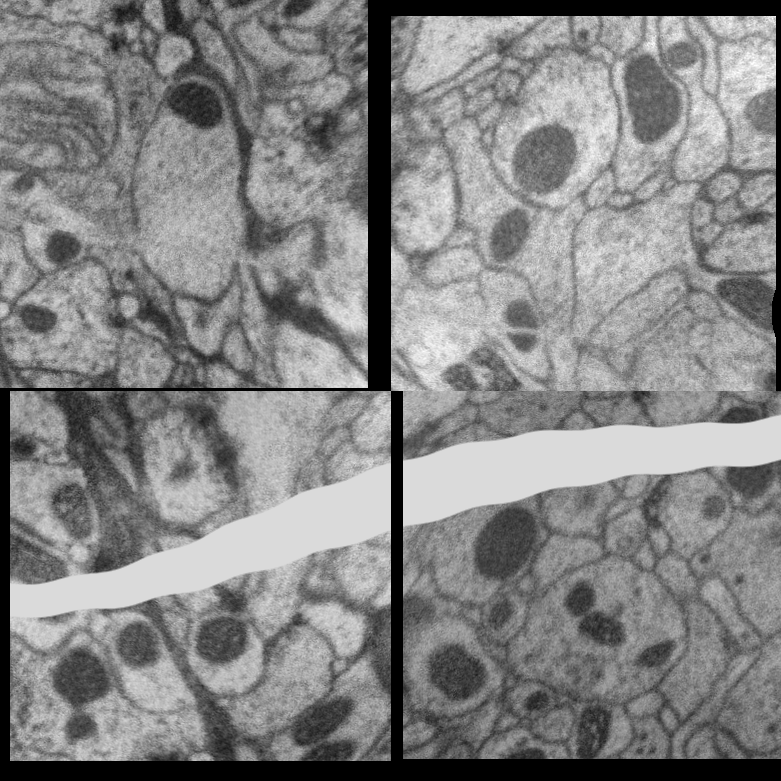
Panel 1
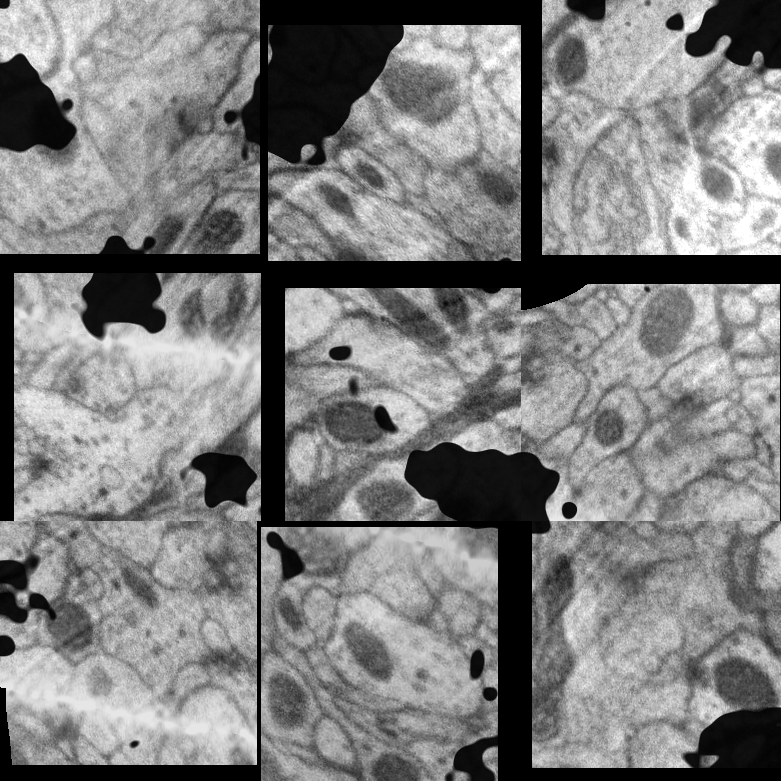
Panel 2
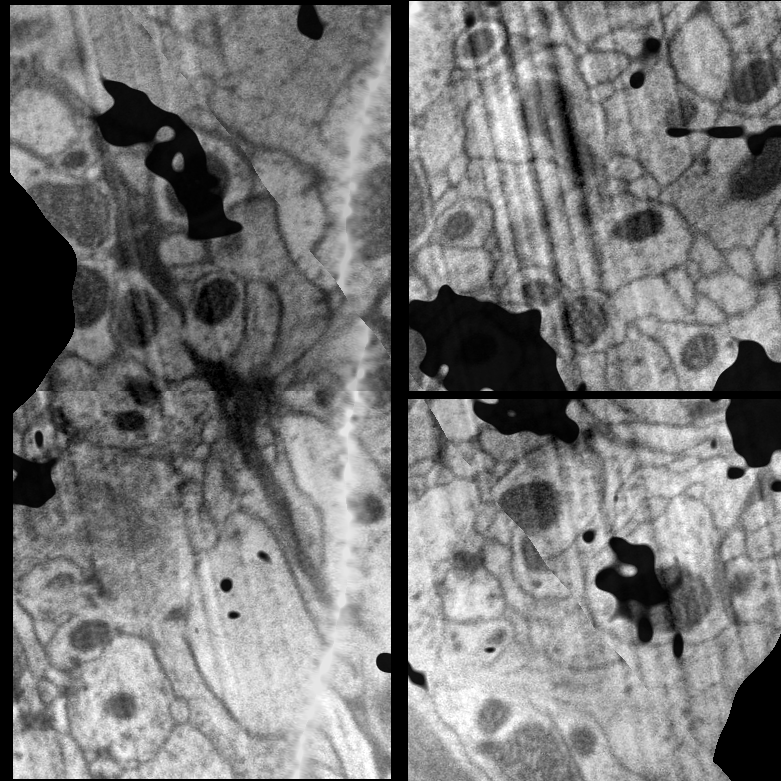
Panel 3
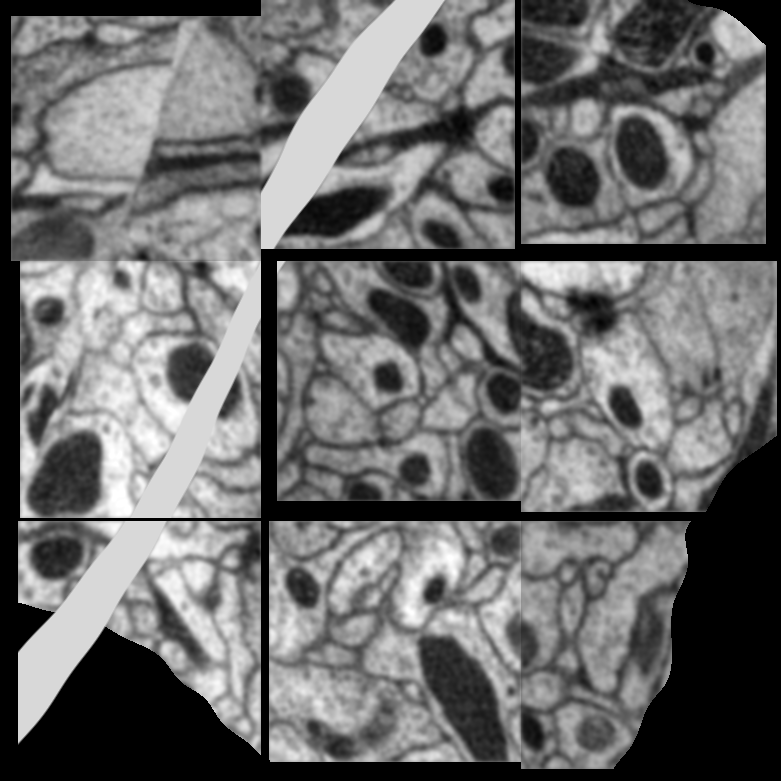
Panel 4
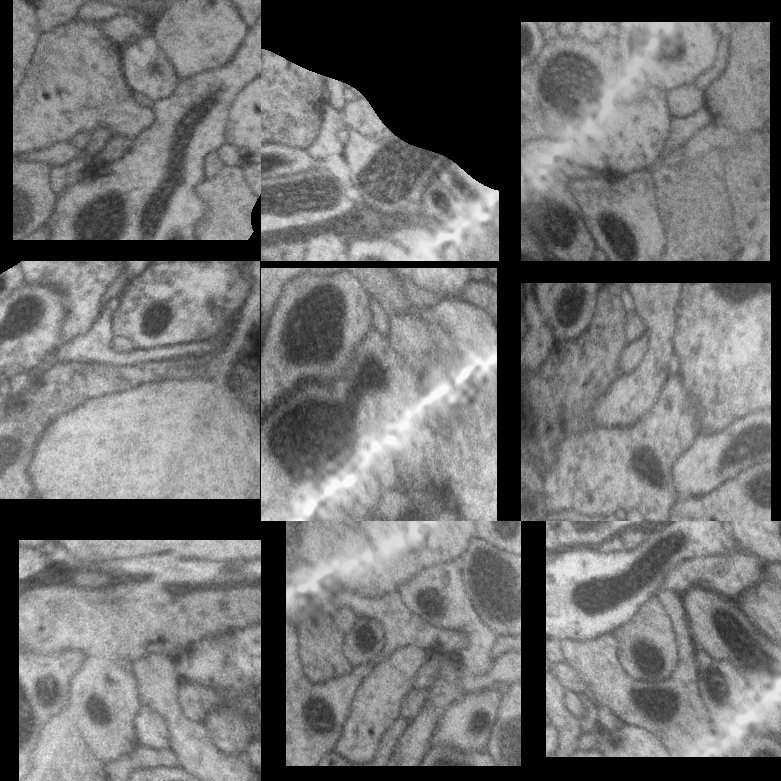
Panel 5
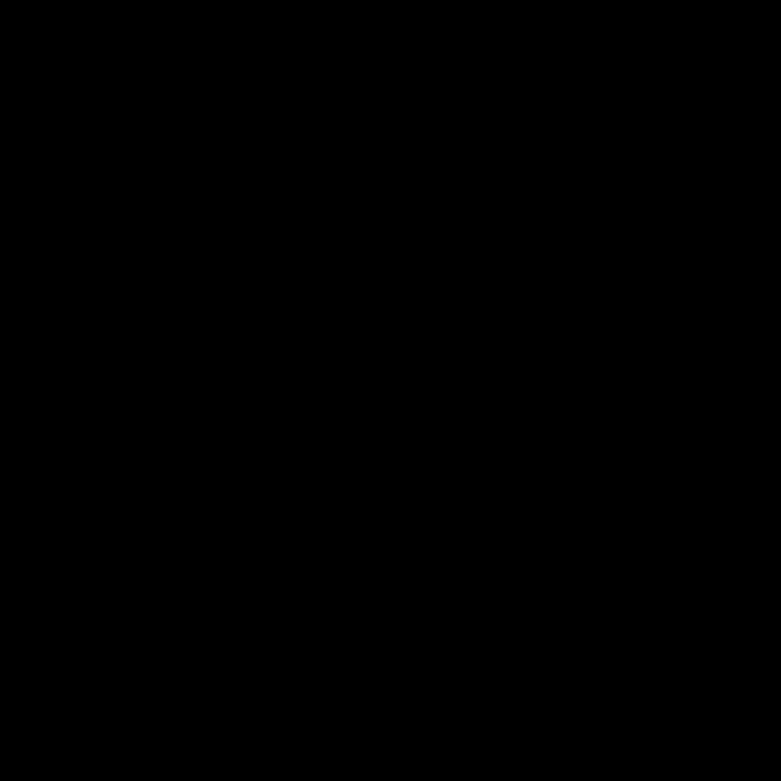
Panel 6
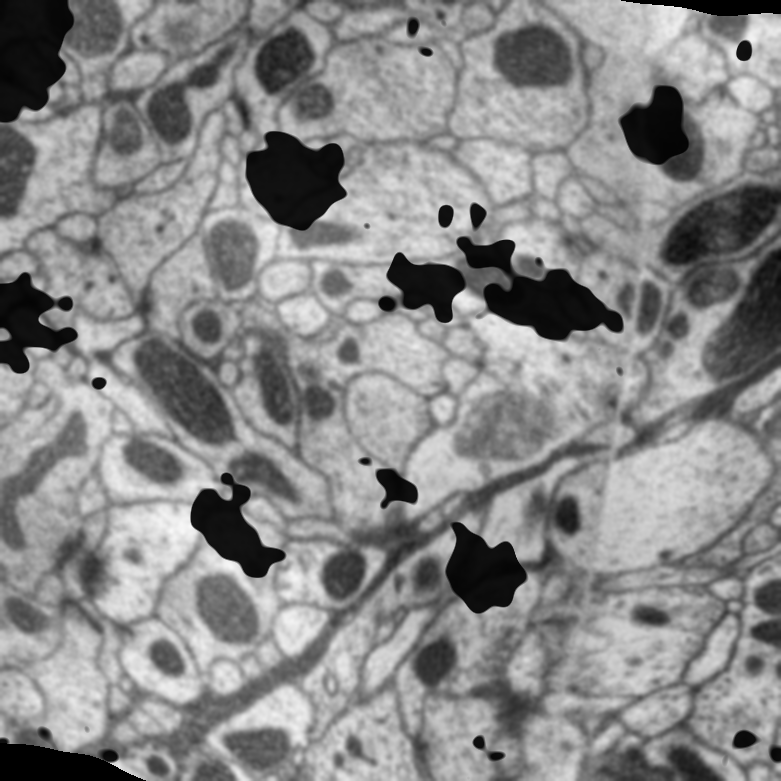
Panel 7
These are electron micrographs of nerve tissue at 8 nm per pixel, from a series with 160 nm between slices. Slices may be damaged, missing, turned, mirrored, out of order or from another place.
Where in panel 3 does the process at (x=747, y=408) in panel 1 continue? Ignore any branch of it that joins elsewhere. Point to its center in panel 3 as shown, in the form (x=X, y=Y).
(x=757, y=83)

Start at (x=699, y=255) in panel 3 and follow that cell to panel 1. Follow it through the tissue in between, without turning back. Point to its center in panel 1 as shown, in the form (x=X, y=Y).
(x=675, y=573)

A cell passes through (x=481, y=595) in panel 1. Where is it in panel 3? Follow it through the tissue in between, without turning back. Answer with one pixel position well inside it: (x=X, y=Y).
(x=443, y=135)

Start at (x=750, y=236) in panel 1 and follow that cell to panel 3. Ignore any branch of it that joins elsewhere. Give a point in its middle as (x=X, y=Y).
(x=775, y=591)

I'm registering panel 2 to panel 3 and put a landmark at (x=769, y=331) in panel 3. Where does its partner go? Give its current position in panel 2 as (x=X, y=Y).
(x=590, y=371)

